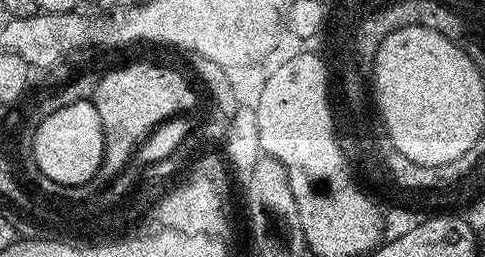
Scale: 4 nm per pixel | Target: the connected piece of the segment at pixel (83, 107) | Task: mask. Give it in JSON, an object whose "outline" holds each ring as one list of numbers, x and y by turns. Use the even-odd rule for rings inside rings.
{"outline":[[78,100,61,107,56,112,44,115,37,122,36,133,31,143,31,162,50,181,64,186,78,186,90,181,102,165,104,134,102,117,91,101]]}

